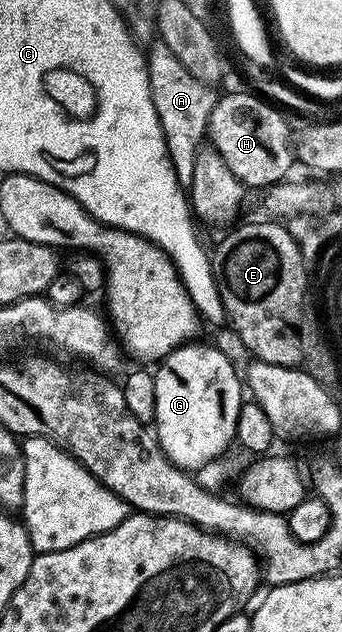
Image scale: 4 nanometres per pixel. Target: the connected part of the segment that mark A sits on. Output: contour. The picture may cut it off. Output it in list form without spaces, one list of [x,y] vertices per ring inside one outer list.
[[[154,40],[147,51],[147,76],[150,83],[150,95],[154,108],[161,120],[162,135],[165,137],[166,149],[173,161],[178,185],[187,193],[193,183],[193,165],[205,139],[207,121],[215,108],[218,94],[212,86],[199,82],[187,71],[185,65],[177,59],[162,40]]]

